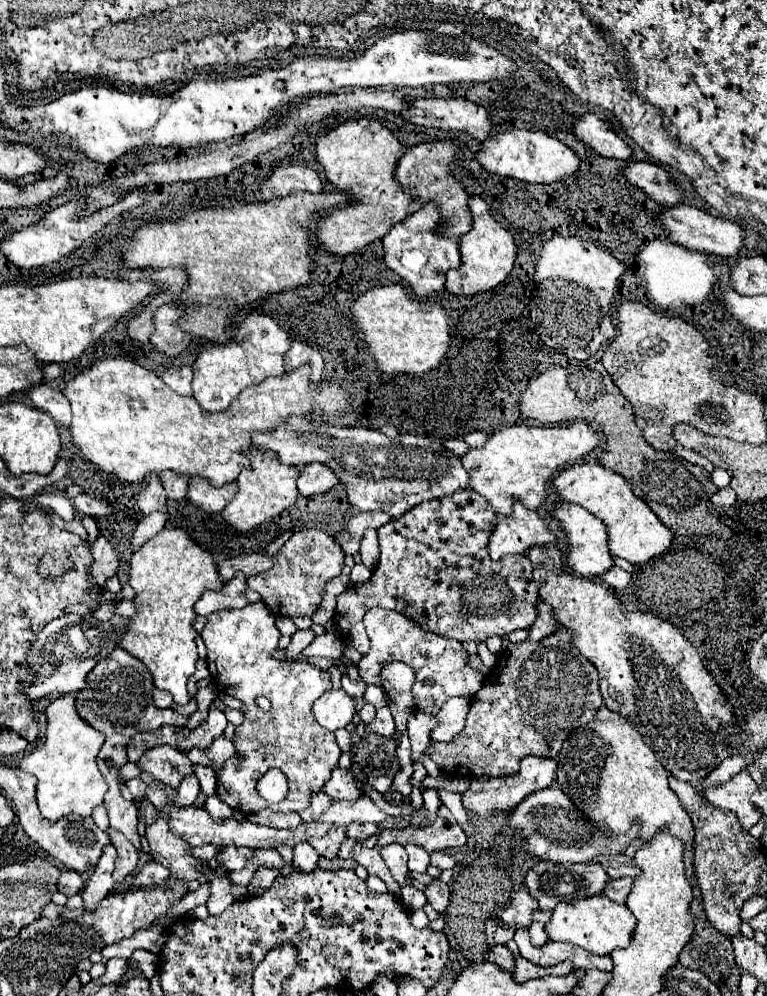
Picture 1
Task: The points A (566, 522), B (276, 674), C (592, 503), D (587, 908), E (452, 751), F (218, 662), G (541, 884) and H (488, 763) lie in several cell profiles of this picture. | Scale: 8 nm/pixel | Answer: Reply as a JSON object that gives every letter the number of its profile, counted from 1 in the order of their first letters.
{"A":1,"B":2,"C":3,"D":4,"E":5,"F":2,"G":6,"H":5}

